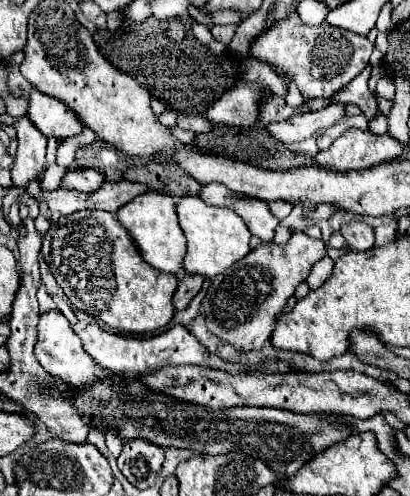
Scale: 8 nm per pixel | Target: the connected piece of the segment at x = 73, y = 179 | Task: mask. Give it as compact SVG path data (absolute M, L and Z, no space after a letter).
M83 168L83 170L67 172L63 176L63 180L61 180L61 188L65 188L65 190L79 190L79 192L93 192L103 182L105 182L105 176L101 172Z

